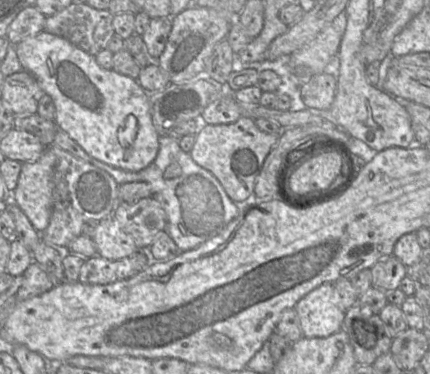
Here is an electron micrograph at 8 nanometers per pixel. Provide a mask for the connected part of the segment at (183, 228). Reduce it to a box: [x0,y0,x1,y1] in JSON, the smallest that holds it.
[90,135,239,251]

